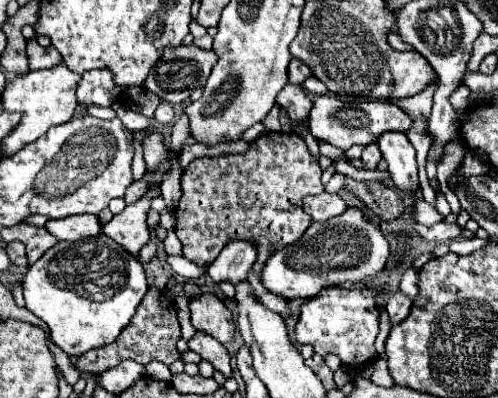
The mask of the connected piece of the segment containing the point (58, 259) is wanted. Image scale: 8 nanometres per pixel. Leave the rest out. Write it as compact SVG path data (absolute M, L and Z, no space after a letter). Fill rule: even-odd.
M105 234L85 238L79 242L57 242L33 266L29 266L29 272L23 278L25 306L49 326L51 342L75 358L85 354L87 350L103 348L115 342L121 330L131 322L147 290L149 284L139 260L131 258L131 254L123 250L123 246L119 246Z

